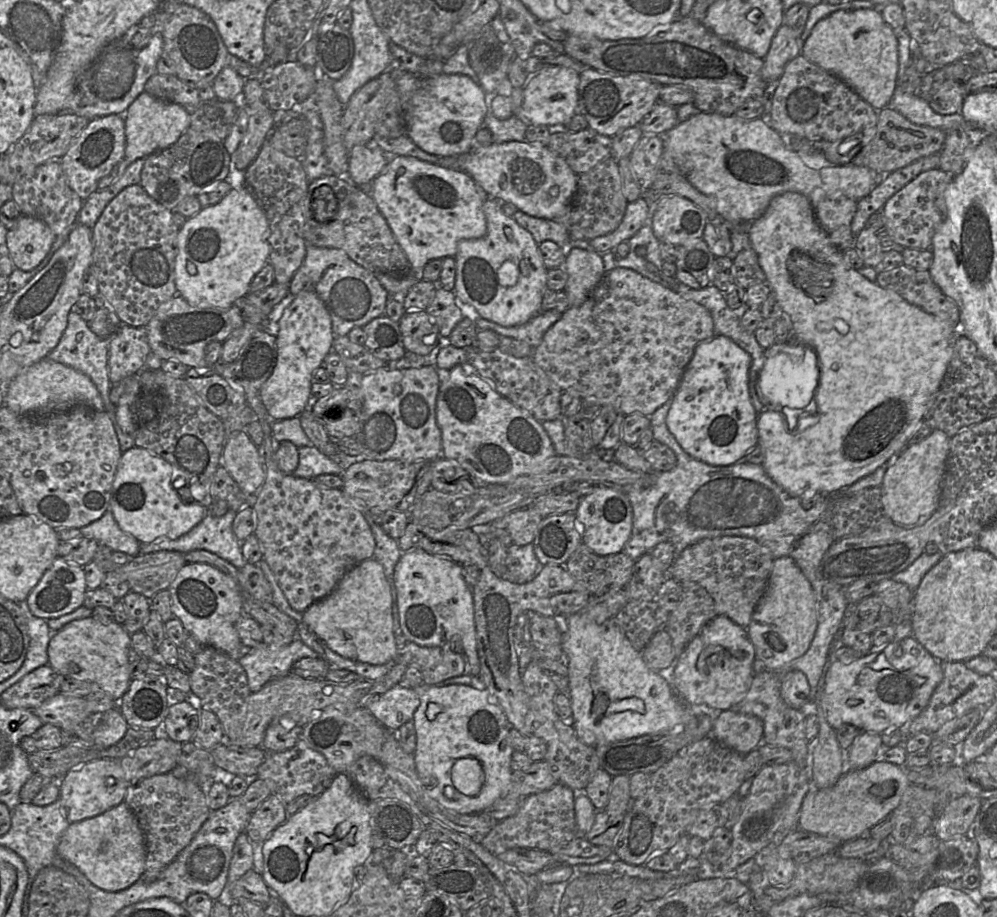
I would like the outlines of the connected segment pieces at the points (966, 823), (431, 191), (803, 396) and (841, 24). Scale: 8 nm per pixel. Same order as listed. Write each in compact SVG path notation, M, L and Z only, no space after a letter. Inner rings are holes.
M968 795L952 800L938 818L934 817L933 834L941 841L966 837L981 805L980 798Z
M397 155L391 157L370 186L363 189L374 199L411 269L420 275L429 261L454 257L460 240L480 238L487 232L483 204L489 195L460 169Z
M801 341L775 342L764 350L764 364L755 382L755 389L761 404L779 413L783 406L805 407L813 398L819 381L819 362L811 348Z
M874 8L839 10L819 20L803 42L800 55L844 81L876 111L890 103L897 87L895 32Z

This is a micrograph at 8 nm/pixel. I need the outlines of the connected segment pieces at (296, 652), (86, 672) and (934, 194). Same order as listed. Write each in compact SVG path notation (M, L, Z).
M296 637L285 646L269 646L262 642L238 662L247 674L251 693L255 693L269 681L288 675L296 661L309 657L320 656Z
M94 617L77 619L54 631L48 644L48 665L65 678L93 682L112 699L121 700L131 684L131 635L116 621L103 624Z
M939 168L919 174L887 200L882 208L884 229L903 248L928 250L933 235L946 216L944 192L955 175Z

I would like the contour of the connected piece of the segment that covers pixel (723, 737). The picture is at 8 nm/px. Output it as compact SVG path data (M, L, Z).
M724 710L714 721L711 735L718 743L745 756L761 745L763 723L756 716Z

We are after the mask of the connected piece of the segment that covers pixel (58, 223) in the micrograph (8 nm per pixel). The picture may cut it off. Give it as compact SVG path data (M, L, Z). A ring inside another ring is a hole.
M61 161L46 162L37 166L33 173L25 174L12 185L12 195L21 215L44 221L56 236L70 233L77 223L83 203L80 196L69 186Z

